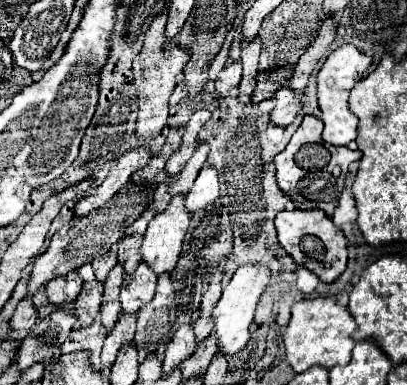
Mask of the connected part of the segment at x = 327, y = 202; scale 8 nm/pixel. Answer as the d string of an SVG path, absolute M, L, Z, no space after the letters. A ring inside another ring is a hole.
M304 115L300 127L294 131L286 149L280 151L274 159L276 181L278 181L278 187L294 201L296 207L322 209L328 217L332 217L332 213L338 205L338 199L340 199L342 179L346 177L346 169L352 161L360 159L362 153L350 151L348 147L326 145L326 143L322 143L320 135L322 135L322 121L314 115ZM308 167L312 167L312 169L308 169Z

